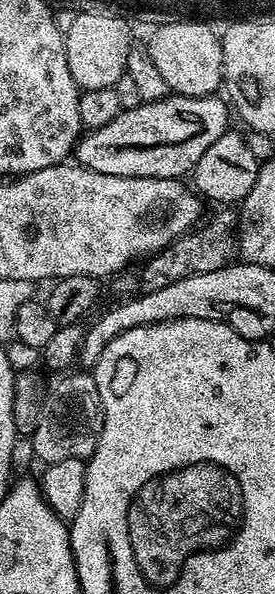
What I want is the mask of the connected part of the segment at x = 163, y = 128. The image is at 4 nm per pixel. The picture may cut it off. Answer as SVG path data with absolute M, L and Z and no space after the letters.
M169 94L165 100L150 100L143 102L137 108L123 109L118 114L118 118L114 118L114 122L110 122L101 128L91 129L87 134L81 135L75 149L74 160L82 168L89 168L90 170L98 170L98 174L114 174L115 176L145 176L146 178L166 178L167 180L174 180L177 178L184 178L195 169L198 158L202 158L202 154L206 154L206 150L210 150L210 146L214 146L214 142L218 142L218 138L222 138L222 134L229 131L230 124L228 124L228 112L230 116L230 108L227 103L220 101L219 95L214 96L178 96Z

